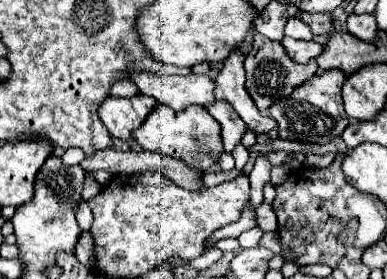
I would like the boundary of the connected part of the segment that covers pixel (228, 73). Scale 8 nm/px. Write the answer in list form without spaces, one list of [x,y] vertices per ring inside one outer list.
[[[231,51],[231,55],[223,61],[223,69],[215,79],[215,99],[229,101],[245,125],[255,133],[267,133],[275,127],[275,121],[259,113],[253,99],[247,95],[243,61],[245,55],[239,51]]]

